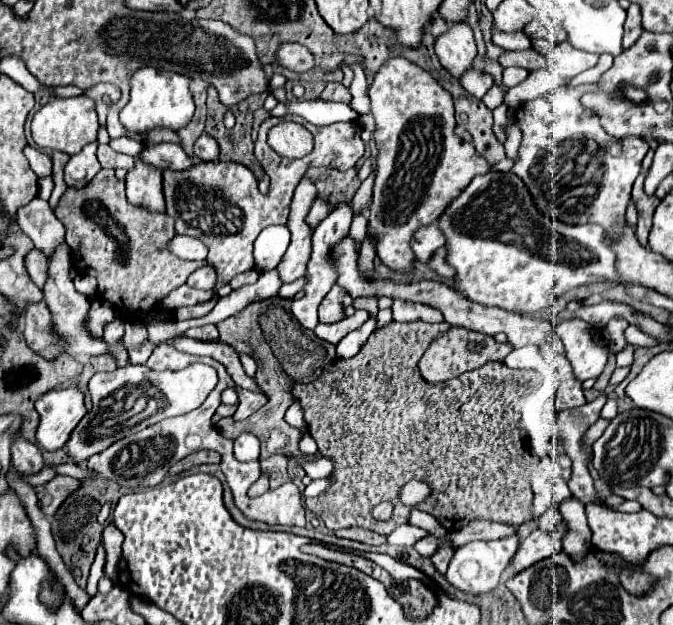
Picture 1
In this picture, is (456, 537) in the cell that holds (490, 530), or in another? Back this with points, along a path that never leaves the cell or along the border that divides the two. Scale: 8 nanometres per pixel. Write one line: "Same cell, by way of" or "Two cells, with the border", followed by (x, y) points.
Same cell, by way of (473, 536)

